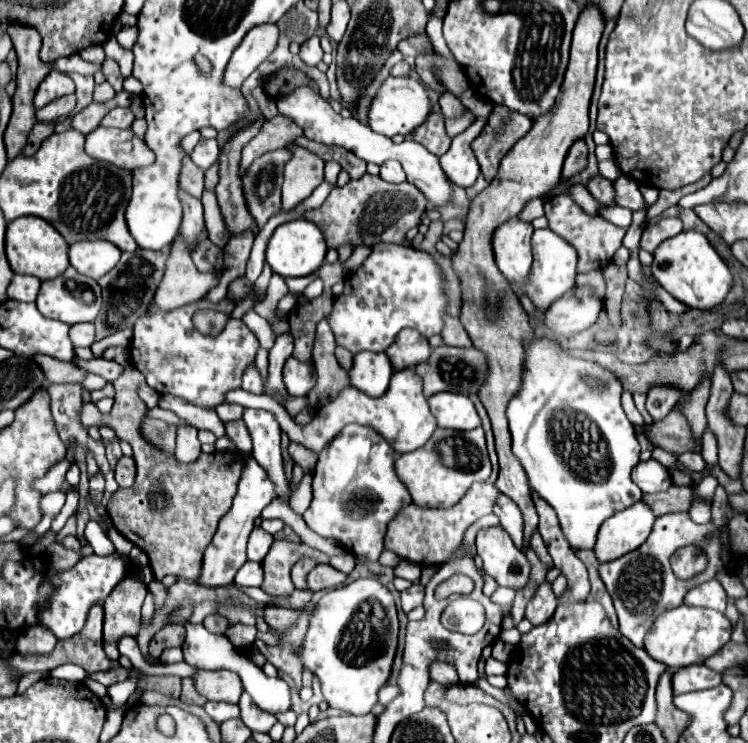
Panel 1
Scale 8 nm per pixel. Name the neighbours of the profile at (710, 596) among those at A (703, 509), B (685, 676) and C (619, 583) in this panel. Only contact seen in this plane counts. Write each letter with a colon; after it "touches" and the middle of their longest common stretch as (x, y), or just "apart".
A: apart
B: apart
C: touches (696, 586)

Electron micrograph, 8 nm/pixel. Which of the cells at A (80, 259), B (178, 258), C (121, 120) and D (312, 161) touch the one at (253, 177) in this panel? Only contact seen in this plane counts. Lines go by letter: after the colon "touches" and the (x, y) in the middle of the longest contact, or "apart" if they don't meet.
A: apart
B: apart
C: apart
D: touches (282, 176)

